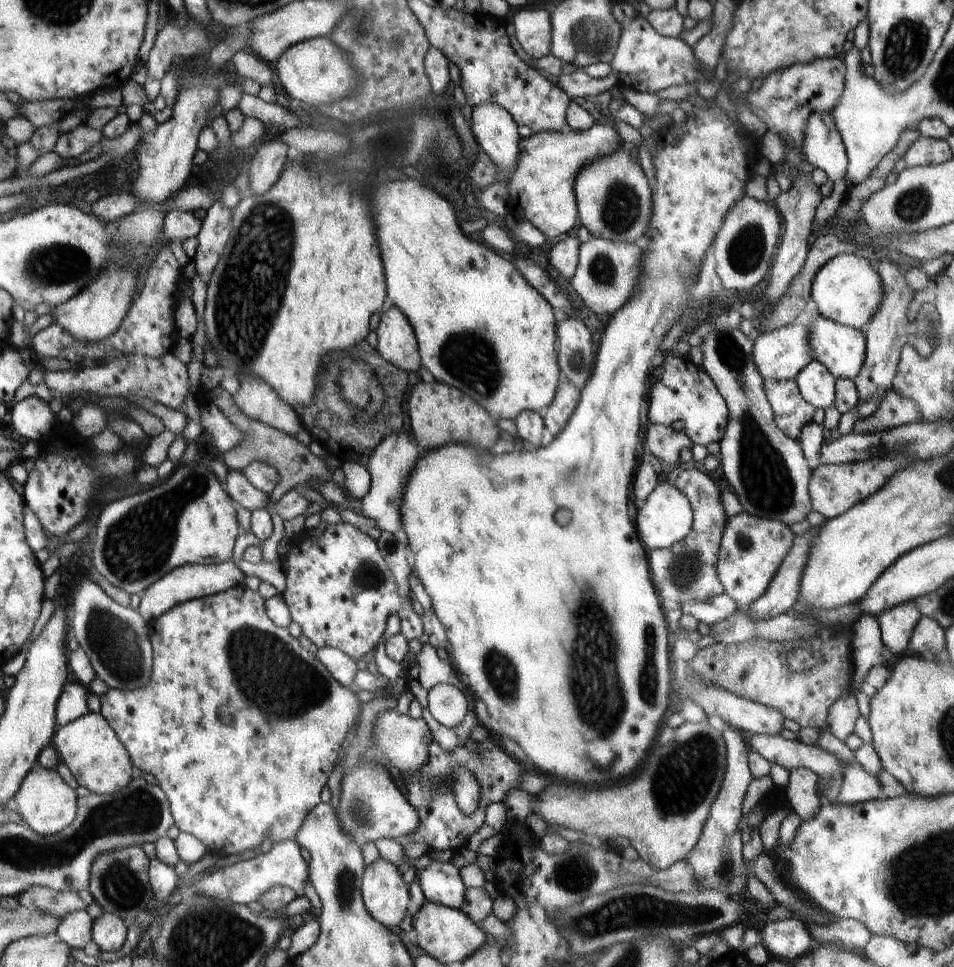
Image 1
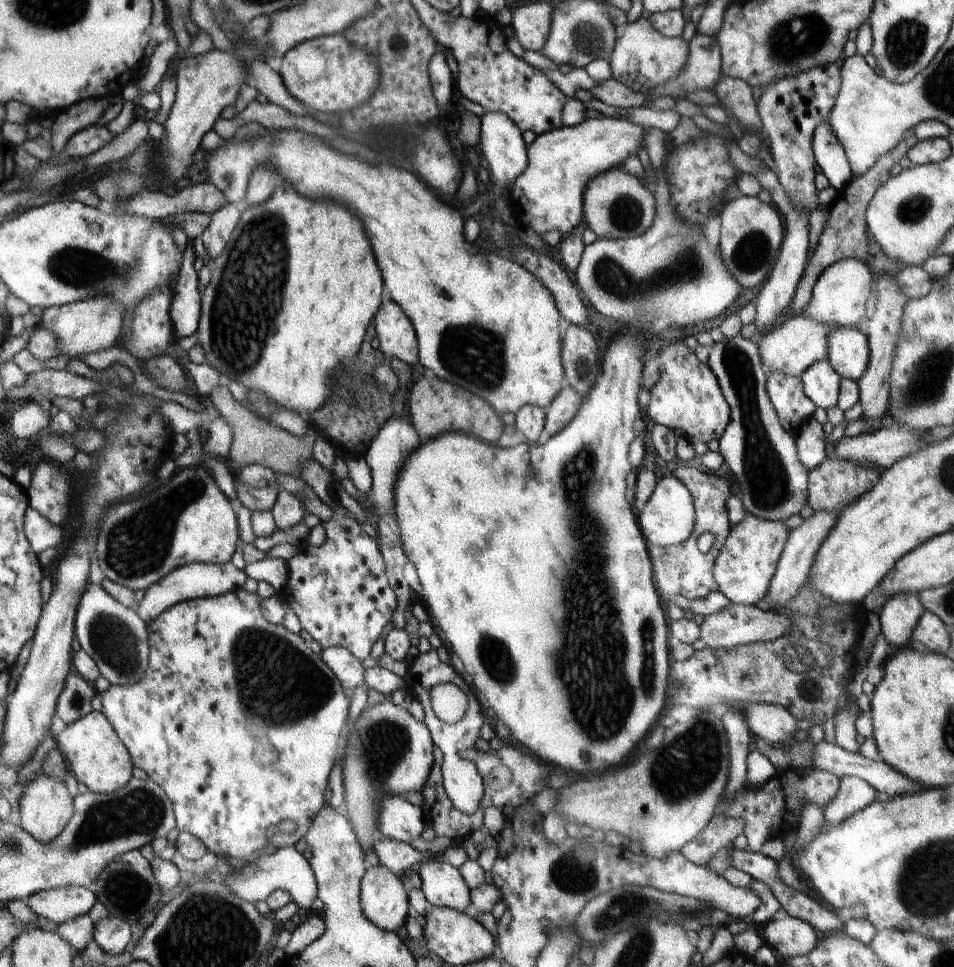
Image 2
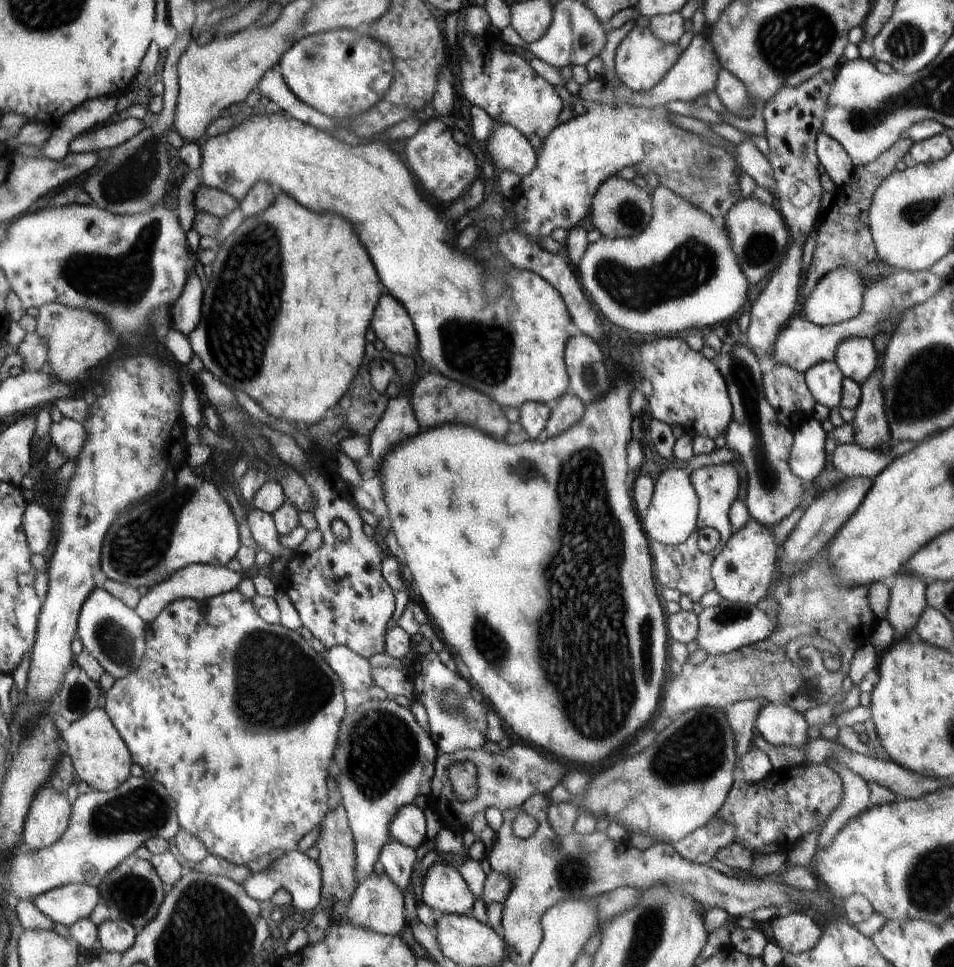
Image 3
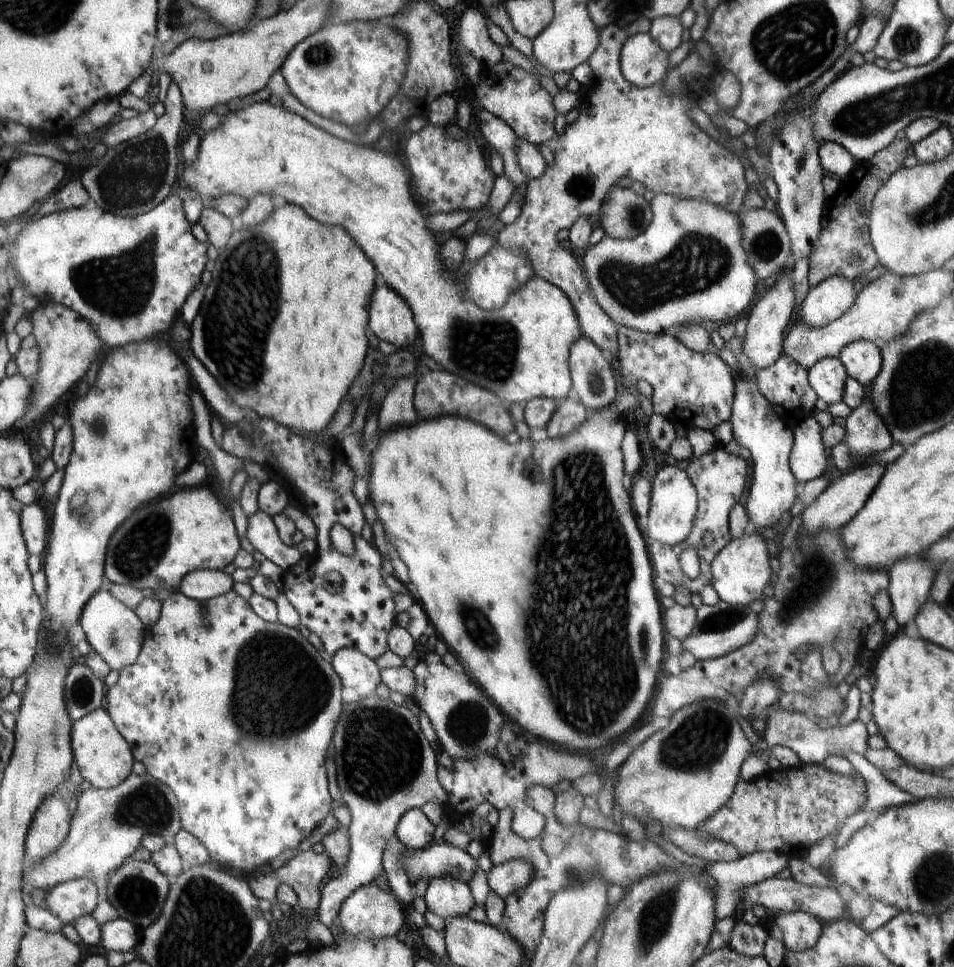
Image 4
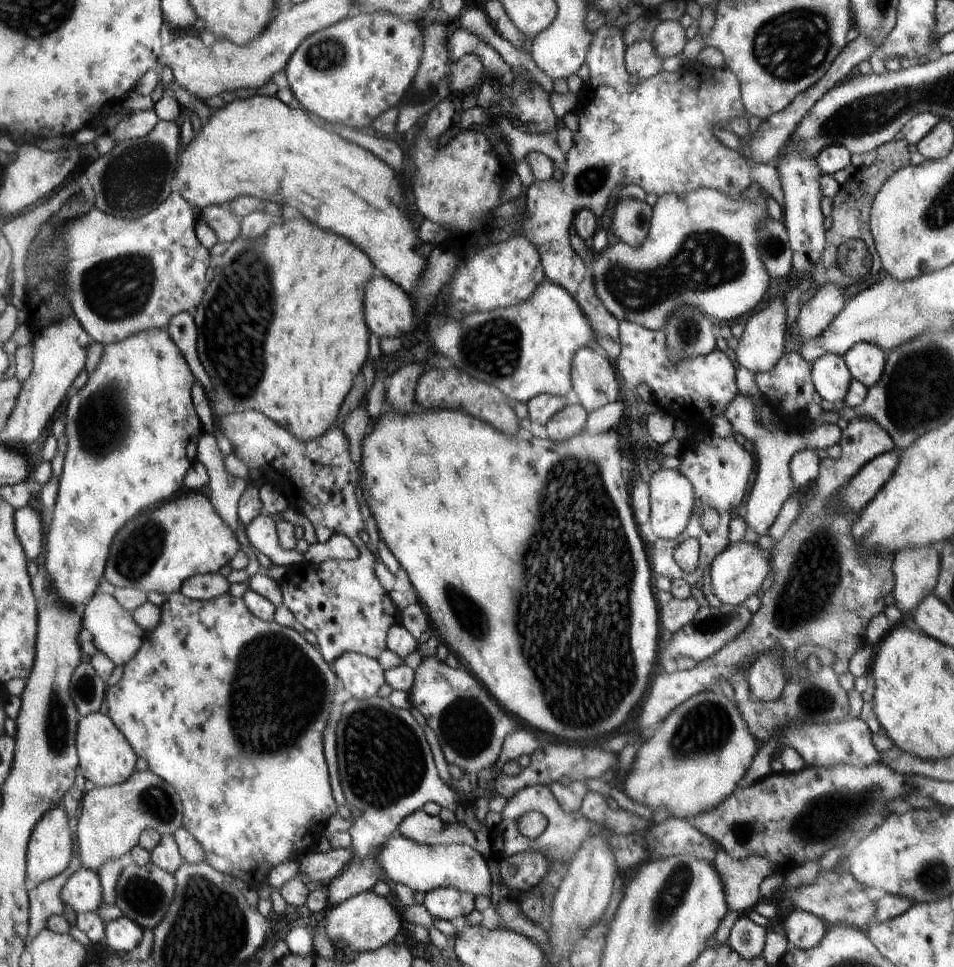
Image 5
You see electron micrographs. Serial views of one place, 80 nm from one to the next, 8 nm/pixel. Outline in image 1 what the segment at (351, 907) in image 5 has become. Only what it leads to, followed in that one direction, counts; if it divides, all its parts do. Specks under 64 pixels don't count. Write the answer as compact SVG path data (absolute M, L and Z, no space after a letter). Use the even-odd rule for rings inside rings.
M384 857L378 858L370 866L366 866L363 874L361 885L363 903L367 911L388 929L391 926L399 926L406 916L408 904L410 904L410 894L404 879L402 879L402 874L403 870L401 868Z

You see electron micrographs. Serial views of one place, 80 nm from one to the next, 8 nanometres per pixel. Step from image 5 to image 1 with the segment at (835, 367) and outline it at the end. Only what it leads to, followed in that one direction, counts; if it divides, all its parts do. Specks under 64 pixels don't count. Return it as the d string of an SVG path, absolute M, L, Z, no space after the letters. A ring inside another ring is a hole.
M818 361L809 362L794 379L802 398L820 410L834 407L837 378Z

